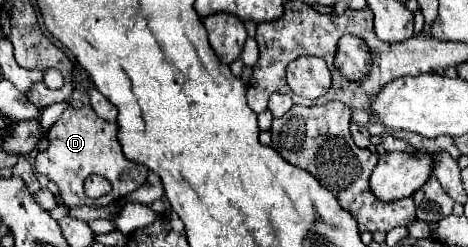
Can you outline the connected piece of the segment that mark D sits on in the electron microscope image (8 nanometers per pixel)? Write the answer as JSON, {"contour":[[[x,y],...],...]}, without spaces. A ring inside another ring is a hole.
{"contour":[[[75,90],[71,98],[77,100],[79,106],[69,104],[65,108],[65,112],[59,116],[59,120],[51,126],[51,130],[47,132],[49,148],[37,154],[35,170],[39,174],[45,174],[51,182],[57,184],[61,204],[65,208],[107,206],[107,204],[123,198],[125,194],[131,194],[133,190],[137,190],[145,182],[149,168],[125,158],[125,154],[119,146],[119,140],[117,140],[117,130],[119,130],[117,124],[97,118],[97,114],[93,112],[93,108],[89,104],[89,96],[85,92]],[[89,174],[105,176],[113,186],[111,192],[97,200],[89,200],[83,192],[83,182]]]}

